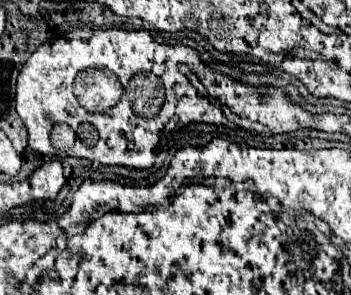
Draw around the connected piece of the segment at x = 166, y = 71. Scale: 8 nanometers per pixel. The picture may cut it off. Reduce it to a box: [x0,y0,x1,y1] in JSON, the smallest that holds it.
[16,28,222,170]

